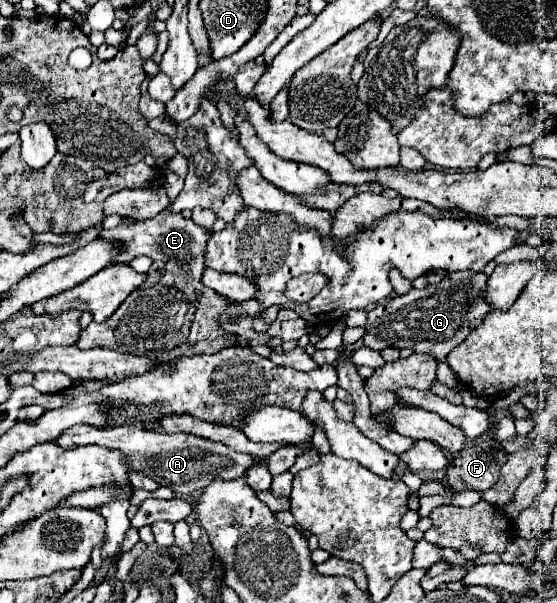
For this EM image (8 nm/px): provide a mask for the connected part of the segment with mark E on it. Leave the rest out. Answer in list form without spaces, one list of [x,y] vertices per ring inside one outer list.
[[[159,213],[153,219],[147,221],[137,221],[129,227],[121,225],[111,231],[101,231],[101,237],[121,241],[123,251],[117,255],[117,263],[129,263],[137,255],[147,255],[153,261],[177,261],[177,263],[191,263],[193,255],[203,255],[205,245],[211,237],[211,231],[205,227],[197,227],[191,219],[183,219],[183,215],[173,215],[173,213]]]

